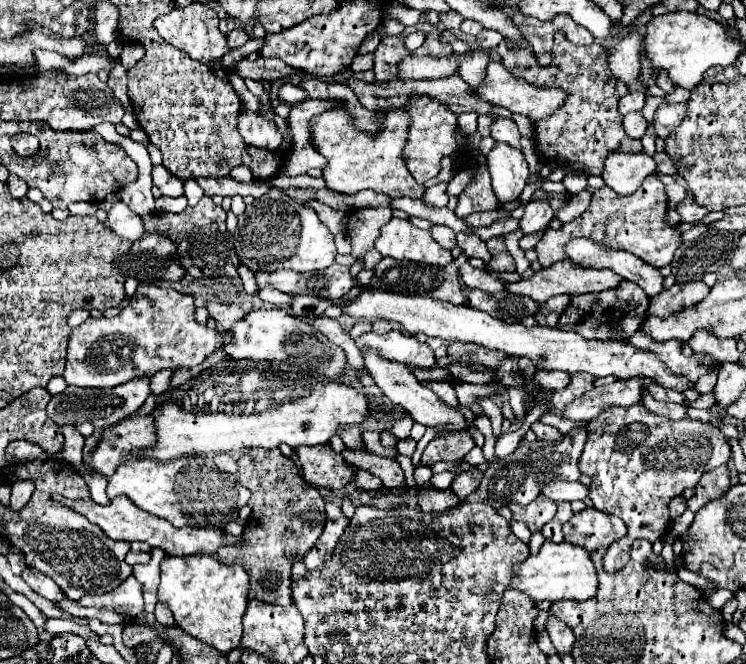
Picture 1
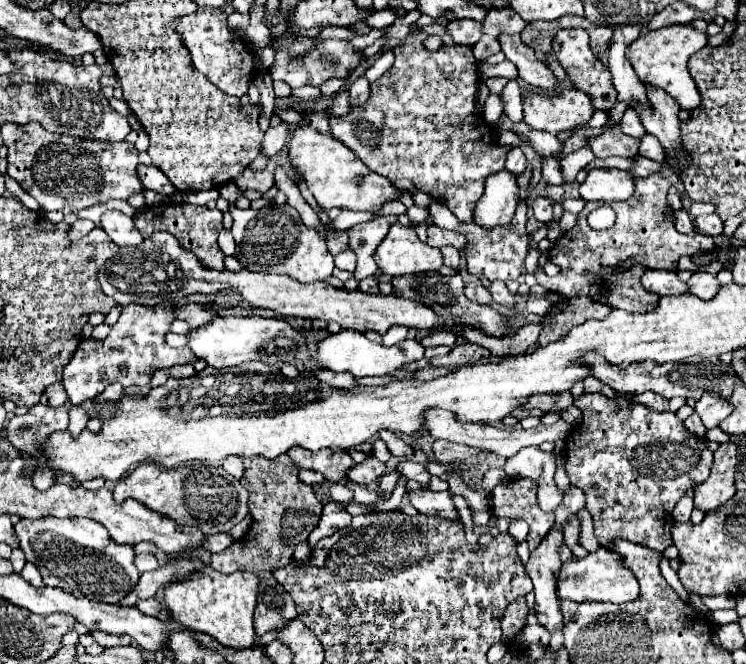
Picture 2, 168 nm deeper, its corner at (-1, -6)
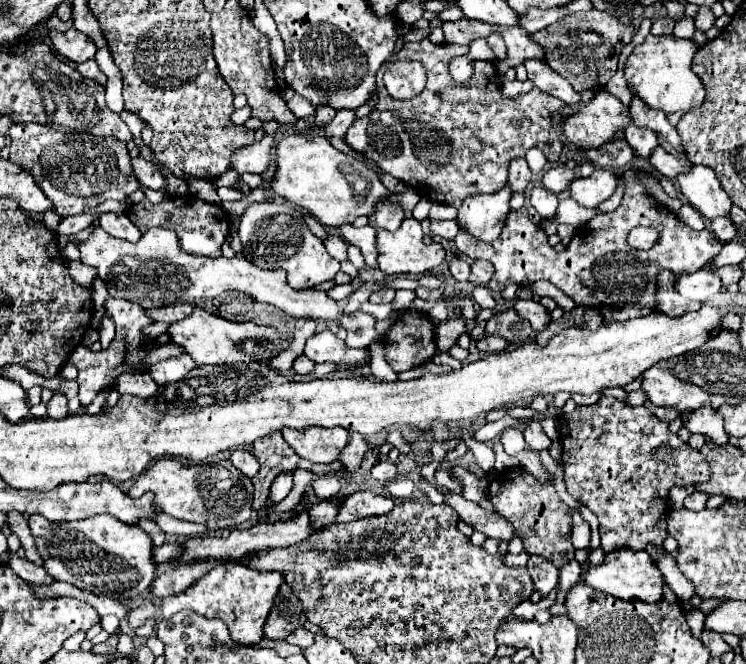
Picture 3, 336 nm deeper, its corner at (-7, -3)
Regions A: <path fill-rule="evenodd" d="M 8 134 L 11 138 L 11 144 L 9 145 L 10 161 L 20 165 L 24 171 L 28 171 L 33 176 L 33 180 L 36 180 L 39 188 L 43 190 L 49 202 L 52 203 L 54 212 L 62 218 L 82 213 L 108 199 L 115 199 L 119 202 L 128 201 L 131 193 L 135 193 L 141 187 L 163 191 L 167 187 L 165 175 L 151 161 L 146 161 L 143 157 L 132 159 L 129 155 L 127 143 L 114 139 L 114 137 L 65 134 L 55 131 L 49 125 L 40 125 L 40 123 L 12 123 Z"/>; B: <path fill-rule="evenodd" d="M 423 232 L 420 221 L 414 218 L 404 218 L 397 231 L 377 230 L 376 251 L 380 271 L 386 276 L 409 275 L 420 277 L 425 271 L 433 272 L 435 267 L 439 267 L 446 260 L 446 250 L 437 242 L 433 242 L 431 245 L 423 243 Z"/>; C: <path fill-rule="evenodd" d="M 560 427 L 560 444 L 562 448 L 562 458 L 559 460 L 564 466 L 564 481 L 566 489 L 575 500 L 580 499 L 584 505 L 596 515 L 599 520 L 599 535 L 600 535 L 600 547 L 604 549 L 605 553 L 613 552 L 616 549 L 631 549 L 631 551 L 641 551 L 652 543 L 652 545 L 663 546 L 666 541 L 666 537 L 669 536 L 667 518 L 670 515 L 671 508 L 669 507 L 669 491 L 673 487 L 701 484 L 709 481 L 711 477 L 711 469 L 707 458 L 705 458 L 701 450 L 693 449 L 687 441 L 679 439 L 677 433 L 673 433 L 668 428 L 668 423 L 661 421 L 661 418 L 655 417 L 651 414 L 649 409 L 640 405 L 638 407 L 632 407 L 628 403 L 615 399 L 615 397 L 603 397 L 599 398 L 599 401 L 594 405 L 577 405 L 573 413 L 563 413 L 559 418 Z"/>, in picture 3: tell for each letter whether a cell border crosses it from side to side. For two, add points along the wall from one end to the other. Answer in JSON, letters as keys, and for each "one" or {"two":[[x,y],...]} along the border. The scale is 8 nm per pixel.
{"A":{"two":[[132,159],[130,161],[132,171],[142,186]]},"B":"one","C":"one"}

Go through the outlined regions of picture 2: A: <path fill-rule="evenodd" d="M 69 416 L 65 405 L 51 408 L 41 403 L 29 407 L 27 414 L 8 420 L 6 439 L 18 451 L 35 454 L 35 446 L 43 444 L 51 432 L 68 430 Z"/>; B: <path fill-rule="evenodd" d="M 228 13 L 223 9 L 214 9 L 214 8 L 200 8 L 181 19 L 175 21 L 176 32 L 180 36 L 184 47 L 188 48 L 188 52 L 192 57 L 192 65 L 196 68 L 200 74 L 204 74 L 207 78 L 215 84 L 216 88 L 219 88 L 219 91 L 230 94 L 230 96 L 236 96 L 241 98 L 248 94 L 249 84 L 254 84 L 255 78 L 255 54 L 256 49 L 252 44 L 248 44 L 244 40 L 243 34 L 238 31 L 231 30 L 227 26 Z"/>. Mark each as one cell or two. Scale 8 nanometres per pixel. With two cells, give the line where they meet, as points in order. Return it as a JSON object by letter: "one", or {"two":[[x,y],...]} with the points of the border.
{"A":"one","B":"one"}

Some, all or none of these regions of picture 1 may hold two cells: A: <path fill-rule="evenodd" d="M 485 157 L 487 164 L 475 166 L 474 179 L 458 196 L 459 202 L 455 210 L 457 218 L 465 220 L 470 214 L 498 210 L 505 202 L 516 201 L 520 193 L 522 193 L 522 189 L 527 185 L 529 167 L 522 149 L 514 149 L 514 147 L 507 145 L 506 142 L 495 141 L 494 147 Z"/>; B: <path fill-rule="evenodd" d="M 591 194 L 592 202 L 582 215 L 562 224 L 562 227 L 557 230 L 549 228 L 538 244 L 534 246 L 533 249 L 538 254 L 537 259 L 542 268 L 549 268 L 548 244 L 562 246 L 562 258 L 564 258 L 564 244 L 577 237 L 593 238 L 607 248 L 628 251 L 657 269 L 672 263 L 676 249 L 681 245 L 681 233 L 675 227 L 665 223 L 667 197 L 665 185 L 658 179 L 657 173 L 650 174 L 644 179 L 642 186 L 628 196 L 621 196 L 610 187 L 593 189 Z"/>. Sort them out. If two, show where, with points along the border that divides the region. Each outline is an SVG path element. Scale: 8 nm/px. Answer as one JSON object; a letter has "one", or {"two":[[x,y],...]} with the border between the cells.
{"A":{"two":[[486,164],[490,176],[490,187],[501,204]]},"B":"one"}

